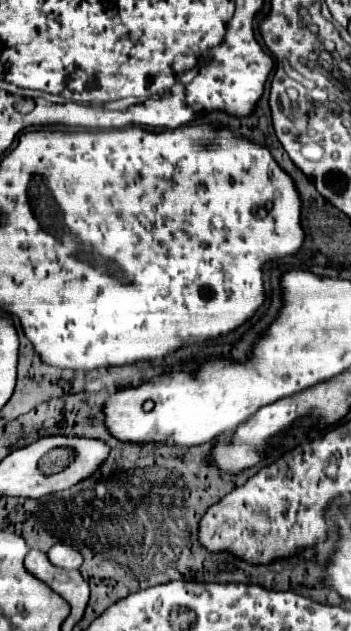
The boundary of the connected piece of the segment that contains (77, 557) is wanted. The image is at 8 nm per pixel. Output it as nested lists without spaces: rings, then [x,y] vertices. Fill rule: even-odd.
[[[55,544],[49,552],[47,552],[49,560],[65,570],[79,570],[83,564],[83,554],[79,550],[75,550],[73,546],[67,544]]]

